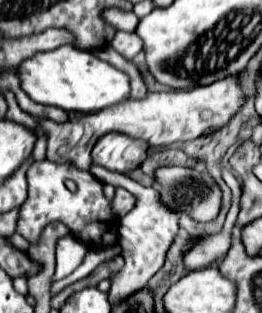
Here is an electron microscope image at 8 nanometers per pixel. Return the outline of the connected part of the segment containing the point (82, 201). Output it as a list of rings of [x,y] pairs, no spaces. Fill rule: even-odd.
[[[33,162],[27,170],[29,198],[19,208],[17,218],[17,234],[21,234],[29,244],[37,244],[41,240],[41,232],[51,222],[61,222],[69,228],[69,234],[89,248],[111,248],[117,244],[117,216],[113,214],[111,200],[103,194],[103,184],[93,178],[87,170],[77,170],[73,162]]]

